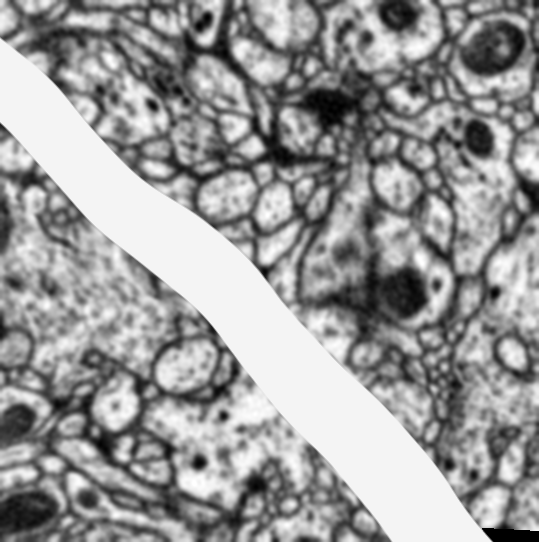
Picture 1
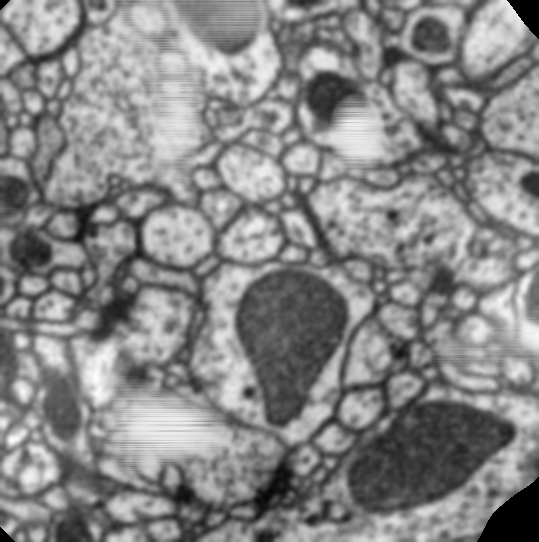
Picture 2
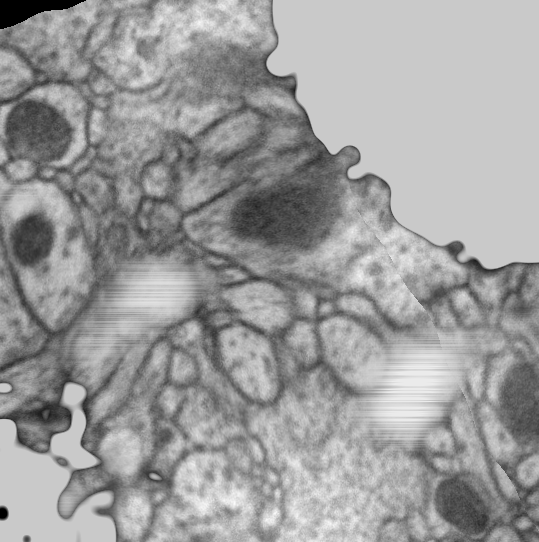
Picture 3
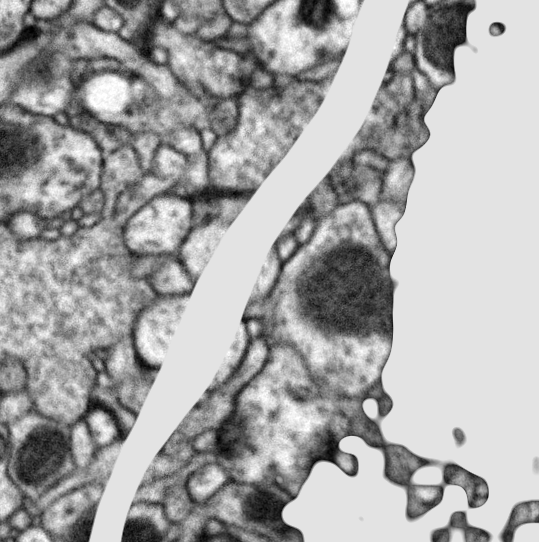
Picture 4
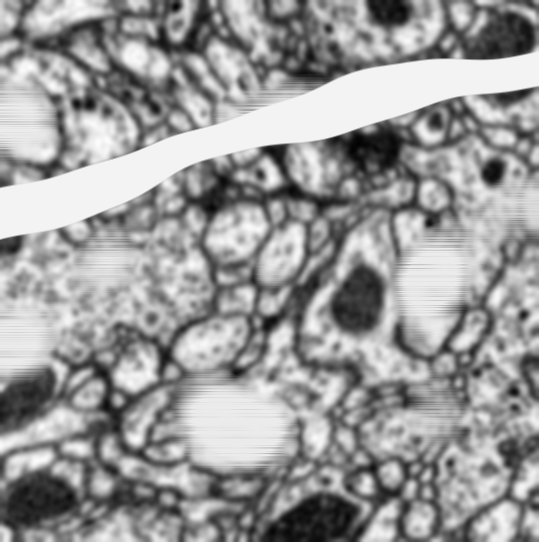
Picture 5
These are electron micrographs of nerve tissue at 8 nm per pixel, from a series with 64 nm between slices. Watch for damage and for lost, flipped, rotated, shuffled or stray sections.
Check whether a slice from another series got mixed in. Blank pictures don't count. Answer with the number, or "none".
none

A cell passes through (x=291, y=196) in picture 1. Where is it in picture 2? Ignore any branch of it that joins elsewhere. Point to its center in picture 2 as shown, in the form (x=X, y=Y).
(x=255, y=236)

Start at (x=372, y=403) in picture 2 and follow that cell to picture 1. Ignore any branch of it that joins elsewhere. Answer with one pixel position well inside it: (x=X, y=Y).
(x=437, y=219)

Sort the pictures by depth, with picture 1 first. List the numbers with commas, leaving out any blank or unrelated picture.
1, 5, 3, 4, 2

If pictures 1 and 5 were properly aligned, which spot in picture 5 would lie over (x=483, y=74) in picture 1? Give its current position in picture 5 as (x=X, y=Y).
(x=498, y=99)

